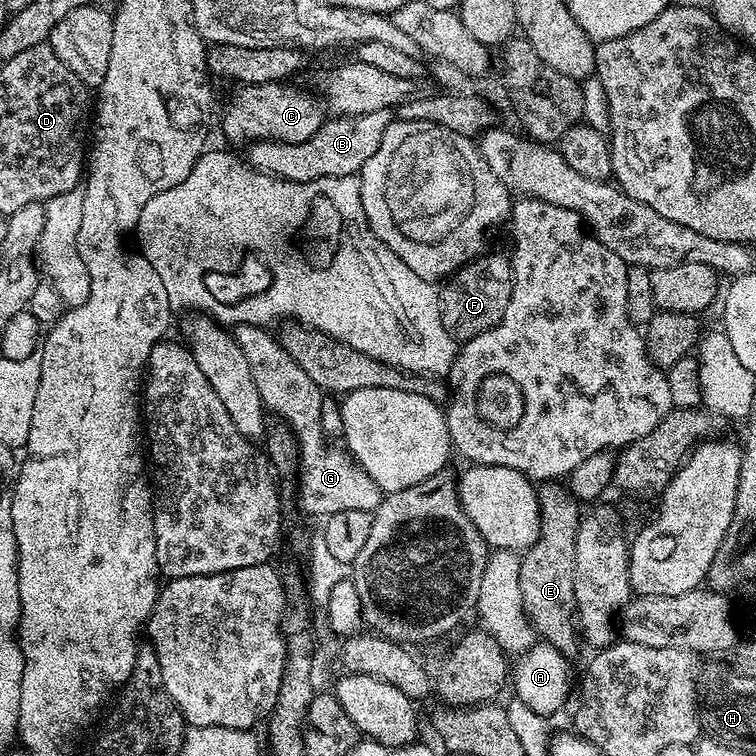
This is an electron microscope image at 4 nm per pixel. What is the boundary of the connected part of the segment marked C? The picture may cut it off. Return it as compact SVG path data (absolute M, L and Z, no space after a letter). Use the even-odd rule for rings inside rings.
M287 83L246 84L237 87L232 101L224 108L220 128L232 144L247 146L257 140L273 140L277 144L306 142L323 126L326 109L315 95L303 92L300 88L287 88Z

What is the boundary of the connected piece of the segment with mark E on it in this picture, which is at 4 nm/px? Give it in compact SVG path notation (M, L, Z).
M545 480L537 487L540 499L540 533L538 538L523 549L520 556L522 602L528 623L543 643L552 644L562 653L572 654L578 644L578 625L574 619L574 546L582 519L581 501L572 497L567 483Z

